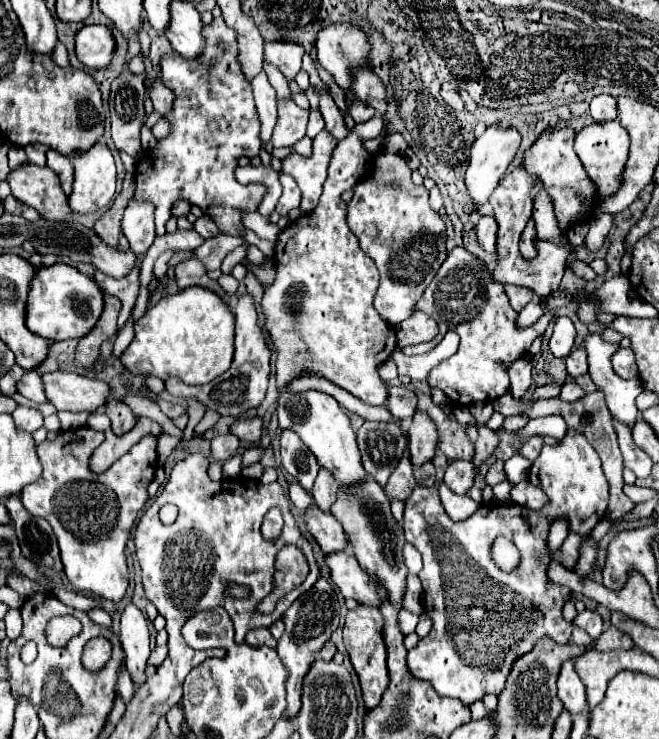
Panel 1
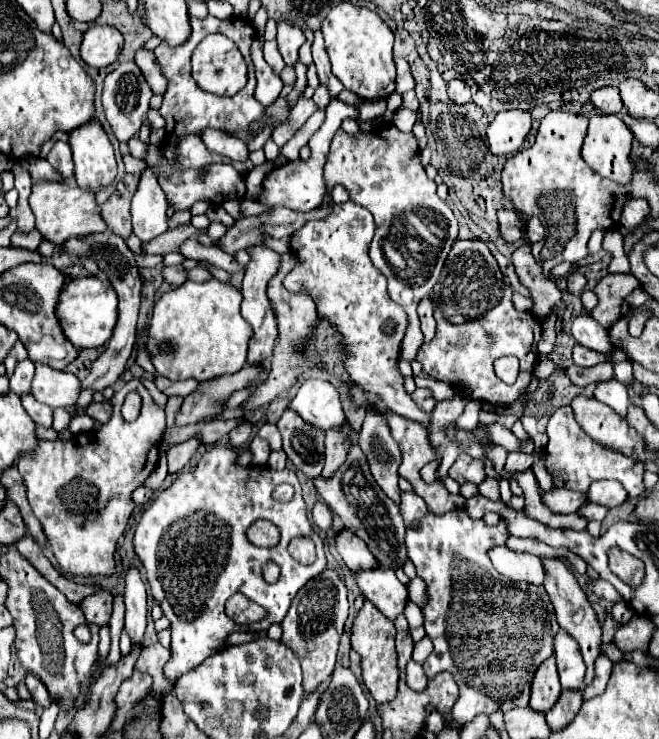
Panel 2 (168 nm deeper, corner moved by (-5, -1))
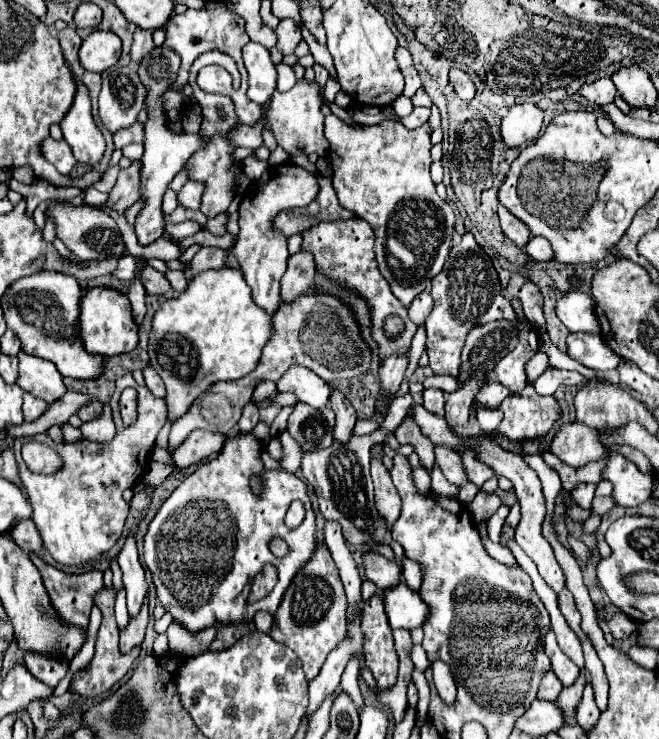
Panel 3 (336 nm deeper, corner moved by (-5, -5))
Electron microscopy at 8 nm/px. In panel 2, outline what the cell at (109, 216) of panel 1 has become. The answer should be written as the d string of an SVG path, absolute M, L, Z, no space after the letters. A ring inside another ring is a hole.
M125 174L117 182L117 188L109 196L109 200L101 204L101 216L107 222L109 230L123 236L123 238L131 234L129 206L131 206L131 198L133 198L133 194L137 190L137 184L139 184L137 174Z

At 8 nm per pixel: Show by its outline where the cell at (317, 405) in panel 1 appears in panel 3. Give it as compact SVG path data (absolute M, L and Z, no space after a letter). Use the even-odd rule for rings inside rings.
M301 366L289 368L289 372L285 372L285 376L277 382L277 390L293 392L299 402L309 404L315 410L323 410L329 404L329 396L333 392L325 380Z

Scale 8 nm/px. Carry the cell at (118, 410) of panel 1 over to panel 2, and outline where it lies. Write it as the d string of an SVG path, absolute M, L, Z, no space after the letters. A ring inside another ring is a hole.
M93 402L93 404L89 404L87 414L89 414L93 420L105 424L105 422L111 418L111 404L109 404L109 402Z

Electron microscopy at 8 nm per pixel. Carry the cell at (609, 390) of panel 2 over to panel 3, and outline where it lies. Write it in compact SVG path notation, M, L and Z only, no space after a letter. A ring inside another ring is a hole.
M547 368L535 382L535 390L539 394L553 394L557 390L557 386L571 386L571 384L577 384L577 386L583 386L587 384L587 378L581 376L579 372L569 372L569 370L557 370L557 368Z

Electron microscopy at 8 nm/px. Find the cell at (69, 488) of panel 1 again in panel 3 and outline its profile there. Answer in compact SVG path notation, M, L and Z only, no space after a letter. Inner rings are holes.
M125 374L123 378L117 380L115 394L111 396L111 410L117 434L109 444L89 442L89 440L79 440L75 444L69 442L55 444L53 440L49 440L47 434L35 434L31 438L21 436L13 442L19 464L19 476L25 484L27 498L33 508L31 520L35 522L41 534L43 548L63 566L83 566L115 546L129 516L129 504L123 500L123 490L135 486L145 474L151 462L151 450L155 446L155 438L163 422L167 420L165 400L155 398L147 386L139 386L131 374ZM127 386L133 386L139 392L139 406L137 406L139 416L133 426L121 428L123 422L119 416L119 396ZM31 440L39 440L51 446L61 456L63 468L55 474L33 474L21 458L21 446Z

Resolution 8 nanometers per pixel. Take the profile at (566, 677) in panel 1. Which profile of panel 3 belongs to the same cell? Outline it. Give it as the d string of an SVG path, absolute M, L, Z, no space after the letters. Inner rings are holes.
M553 630L545 638L545 652L547 652L549 660L551 660L551 670L557 674L557 678L561 680L563 686L569 686L579 678L581 668L561 652Z

